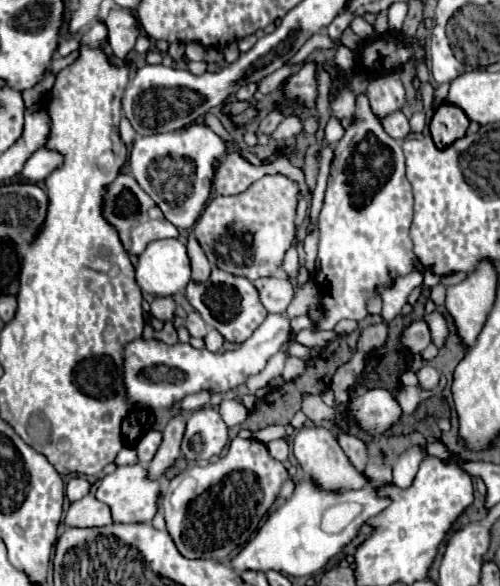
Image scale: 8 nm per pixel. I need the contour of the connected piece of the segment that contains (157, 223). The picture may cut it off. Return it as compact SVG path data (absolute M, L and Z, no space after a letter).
M119 174L117 180L109 186L103 214L119 230L123 246L125 246L125 250L129 254L137 254L139 256L147 248L147 244L153 242L153 240L179 238L179 230L171 222L165 220L165 216L159 210L159 206L151 200L151 196L147 192L141 190L141 186L129 174Z

